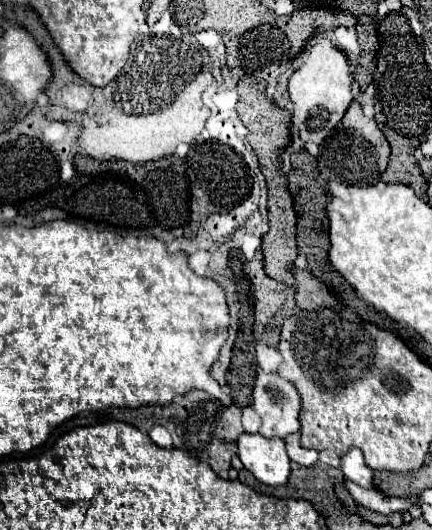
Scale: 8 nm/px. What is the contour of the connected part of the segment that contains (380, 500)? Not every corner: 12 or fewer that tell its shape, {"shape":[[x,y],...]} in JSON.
{"shape":[[344,480],[350,496],[374,512],[402,512],[416,498],[392,498]]}

